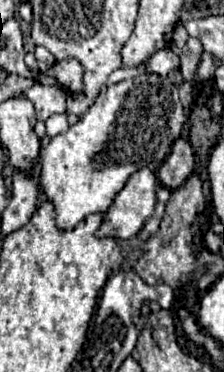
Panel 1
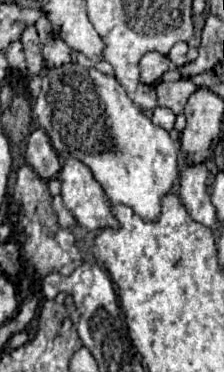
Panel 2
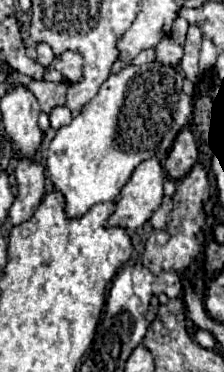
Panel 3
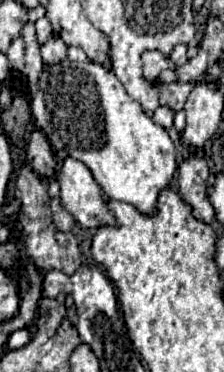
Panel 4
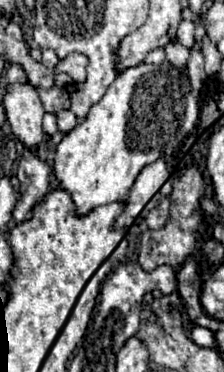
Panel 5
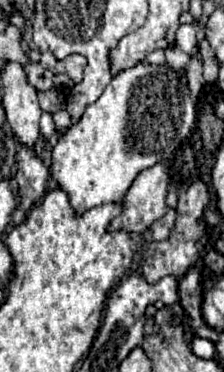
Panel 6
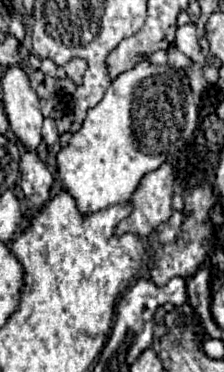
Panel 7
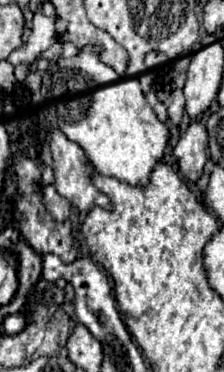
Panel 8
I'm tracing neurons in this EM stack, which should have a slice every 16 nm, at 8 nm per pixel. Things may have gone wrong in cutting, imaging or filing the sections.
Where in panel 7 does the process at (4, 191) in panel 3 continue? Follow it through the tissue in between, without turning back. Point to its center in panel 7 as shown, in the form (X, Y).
(3, 222)

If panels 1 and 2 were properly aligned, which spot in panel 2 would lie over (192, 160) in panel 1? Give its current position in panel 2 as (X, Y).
(27, 150)

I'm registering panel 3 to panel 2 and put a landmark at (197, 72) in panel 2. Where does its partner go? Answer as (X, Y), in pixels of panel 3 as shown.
(26, 72)

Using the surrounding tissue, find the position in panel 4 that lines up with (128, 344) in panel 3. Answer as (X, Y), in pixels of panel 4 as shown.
(95, 344)

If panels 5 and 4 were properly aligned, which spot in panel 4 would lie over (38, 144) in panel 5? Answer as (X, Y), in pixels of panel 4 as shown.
(189, 141)

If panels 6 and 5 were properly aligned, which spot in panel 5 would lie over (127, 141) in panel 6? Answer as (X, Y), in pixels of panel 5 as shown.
(130, 138)

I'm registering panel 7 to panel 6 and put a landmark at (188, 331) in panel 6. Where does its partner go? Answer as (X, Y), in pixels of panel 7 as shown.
(198, 332)

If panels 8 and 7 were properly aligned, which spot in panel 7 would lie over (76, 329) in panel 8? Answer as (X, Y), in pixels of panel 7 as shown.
(153, 352)

